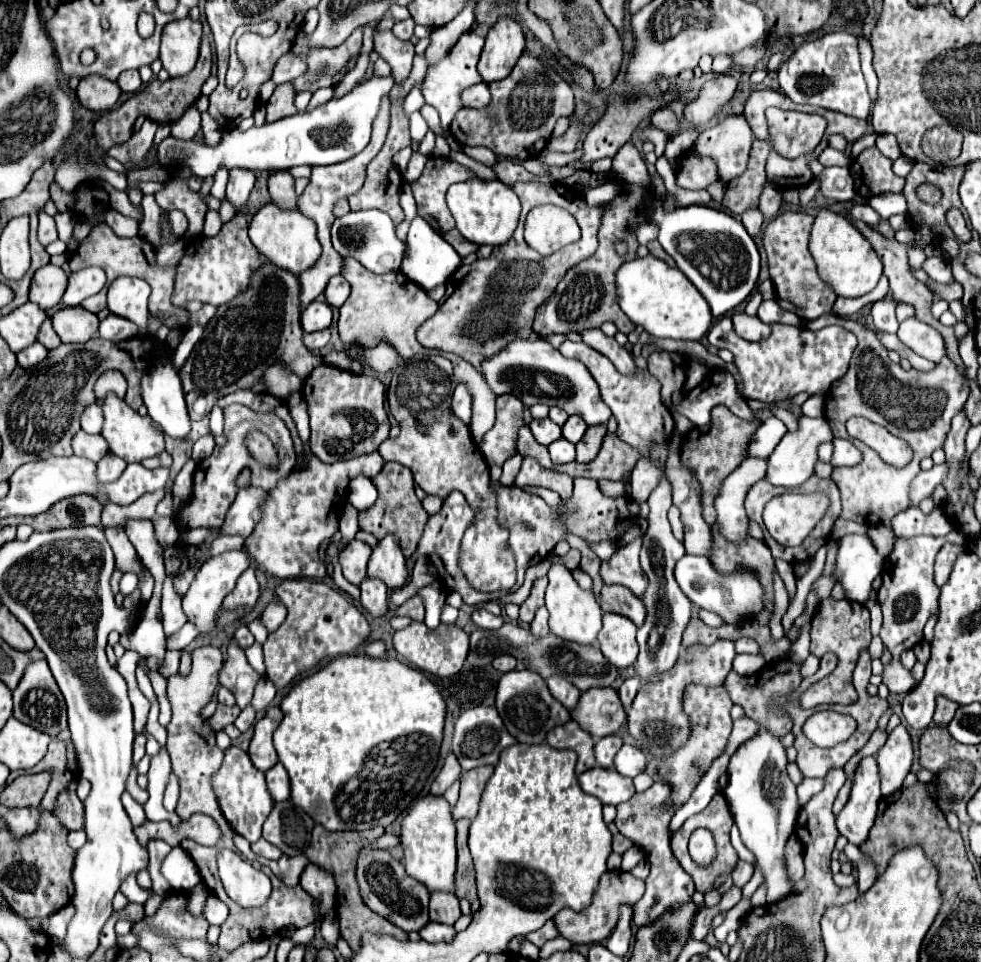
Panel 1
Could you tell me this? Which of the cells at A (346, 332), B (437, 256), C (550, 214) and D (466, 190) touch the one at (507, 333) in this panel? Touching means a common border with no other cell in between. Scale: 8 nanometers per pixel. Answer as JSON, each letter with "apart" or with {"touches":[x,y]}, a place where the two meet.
{"A":{"touches":[419,326]},"B":{"touches":[452,274]},"C":{"touches":[558,249]},"D":{"touches":[518,219]}}

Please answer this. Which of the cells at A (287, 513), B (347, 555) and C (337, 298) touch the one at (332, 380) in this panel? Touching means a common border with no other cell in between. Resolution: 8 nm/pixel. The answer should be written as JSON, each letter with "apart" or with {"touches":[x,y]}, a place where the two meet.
{"A":{"touches":[341,460]},"B":"apart","C":"apart"}

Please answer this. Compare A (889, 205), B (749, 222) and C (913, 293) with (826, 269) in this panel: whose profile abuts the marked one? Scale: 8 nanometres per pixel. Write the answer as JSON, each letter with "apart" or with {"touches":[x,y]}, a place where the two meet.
{"A":"apart","B":"apart","C":{"touches":[866,240]}}

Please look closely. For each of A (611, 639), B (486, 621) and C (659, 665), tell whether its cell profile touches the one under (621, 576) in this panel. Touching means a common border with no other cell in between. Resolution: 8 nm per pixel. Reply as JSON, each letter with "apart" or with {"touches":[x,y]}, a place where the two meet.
{"A":"apart","B":"apart","C":{"touches":[642,568]}}

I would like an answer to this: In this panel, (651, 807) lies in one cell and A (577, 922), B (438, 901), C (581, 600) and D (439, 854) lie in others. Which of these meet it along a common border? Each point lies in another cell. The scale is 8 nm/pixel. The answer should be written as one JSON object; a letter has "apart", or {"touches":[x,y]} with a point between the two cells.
{"A":{"touches":[641,896]},"B":"apart","C":"apart","D":"apart"}

